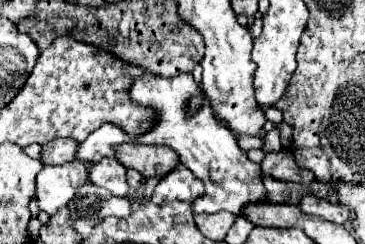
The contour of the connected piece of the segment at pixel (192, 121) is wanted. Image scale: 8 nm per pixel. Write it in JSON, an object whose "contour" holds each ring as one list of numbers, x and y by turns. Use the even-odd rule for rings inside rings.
{"contour":[[144,70,144,76,132,84,130,98,136,104,154,108,158,114,158,122,150,132,138,136,136,142,172,148,178,154,180,162,203,182,204,196,192,202,194,214,202,214,202,212,212,214,212,212,228,210,240,216,248,204,260,204,266,200,266,188,262,182,260,164,248,160,246,152,240,150,236,136,214,116,214,110,208,100,204,100,200,110,190,116,186,106,192,96,202,96,202,90,194,82,192,74,160,78]]}

